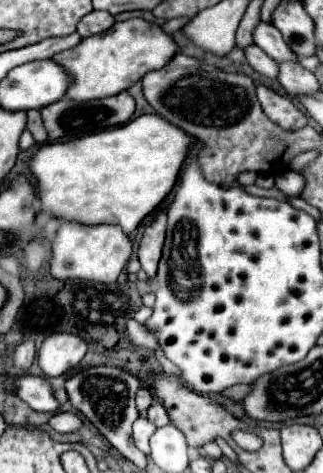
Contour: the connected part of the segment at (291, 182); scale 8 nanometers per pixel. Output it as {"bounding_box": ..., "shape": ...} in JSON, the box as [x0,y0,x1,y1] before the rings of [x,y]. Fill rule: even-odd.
{"bounding_box":[276,173,304,197],"shape":[[[280,173],[276,177],[276,187],[290,197],[298,197],[304,189],[304,177],[300,173]]]}

